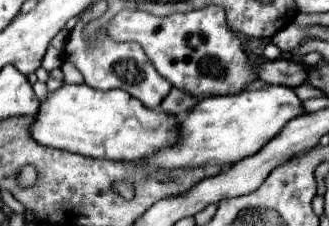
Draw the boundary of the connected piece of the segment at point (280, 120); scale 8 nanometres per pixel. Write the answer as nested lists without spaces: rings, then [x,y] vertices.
[[[267,84],[259,90],[247,88],[241,94],[207,96],[181,120],[181,142],[177,146],[169,146],[169,150],[159,150],[143,162],[149,170],[179,170],[205,164],[235,164],[259,152],[269,140],[273,140],[281,132],[281,128],[289,120],[303,114],[303,102],[291,86]]]

